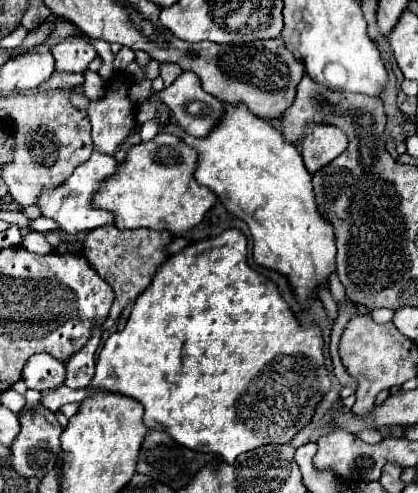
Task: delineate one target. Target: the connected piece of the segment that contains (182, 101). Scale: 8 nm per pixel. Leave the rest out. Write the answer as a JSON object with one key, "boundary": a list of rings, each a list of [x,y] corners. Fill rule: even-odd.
{"boundary":[[[183,72],[171,88],[163,88],[155,96],[175,112],[183,130],[191,128],[195,138],[205,138],[223,118],[223,102],[207,94],[193,72]]]}

